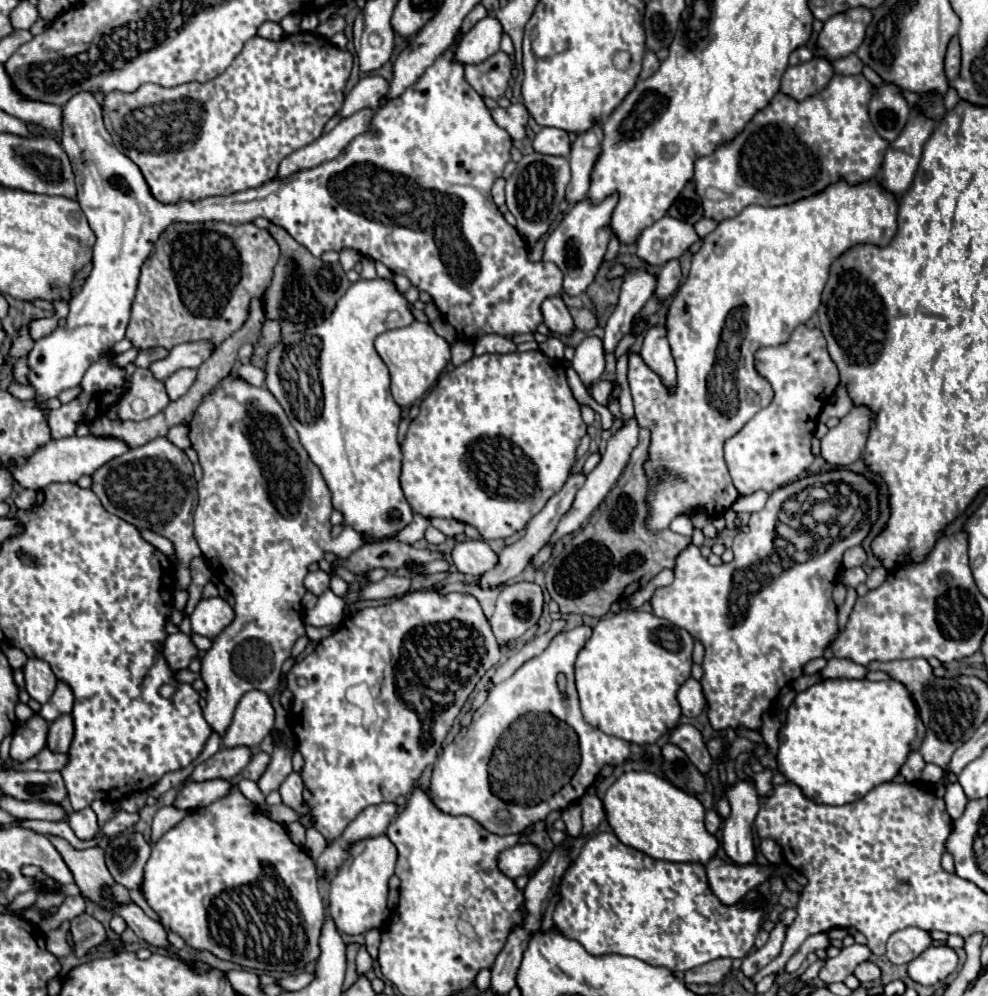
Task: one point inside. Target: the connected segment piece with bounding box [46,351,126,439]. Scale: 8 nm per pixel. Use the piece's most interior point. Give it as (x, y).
(104, 383)

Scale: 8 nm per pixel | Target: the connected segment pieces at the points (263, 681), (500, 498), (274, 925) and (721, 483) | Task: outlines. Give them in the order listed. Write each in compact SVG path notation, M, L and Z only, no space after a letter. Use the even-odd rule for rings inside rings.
M228 373L218 385L214 391L210 391L208 395L204 395L202 403L198 405L192 421L188 423L188 437L192 441L192 449L198 453L198 461L202 465L202 471L204 471L204 477L202 481L198 483L198 505L196 505L196 511L194 511L194 537L198 541L198 547L204 555L204 559L208 561L210 569L220 575L222 583L230 589L230 593L234 595L234 613L236 613L236 619L228 625L228 629L224 629L214 641L212 641L212 647L206 651L204 659L202 659L202 679L206 683L206 691L208 691L208 697L206 697L206 707L204 707L204 719L208 721L208 725L212 727L214 733L218 733L220 737L224 735L224 727L228 727L228 723L232 723L232 711L236 709L236 703L242 699L244 693L256 689L256 687L262 687L262 691L266 691L268 695L274 693L274 689L278 687L278 681L280 681L280 669L282 669L282 663L290 657L292 653L292 647L294 643L304 635L304 621L302 621L302 597L306 593L306 587L304 587L304 577L308 573L308 565L310 563L316 563L324 557L326 551L332 551L338 559L346 559L352 551L360 549L364 545L360 533L356 533L354 529L344 529L338 537L332 537L330 531L332 531L332 525L330 525L330 513L332 513L332 503L330 503L330 491L328 491L328 485L324 483L318 467L308 459L308 453L304 451L302 443L298 441L298 435L296 435L296 429L290 425L288 417L284 415L284 409L280 407L280 403L276 401L276 397L264 389L264 387L252 387L250 383L246 383L244 379L240 379L238 375L234 373Z
M514 351L508 355L484 353L480 357L472 357L470 361L466 361L460 367L454 367L454 369L442 373L436 387L420 403L420 413L410 423L408 433L402 441L402 455L404 457L402 457L400 485L402 485L402 491L406 495L406 501L414 509L414 513L420 513L428 519L434 519L434 517L456 519L456 521L462 521L462 523L476 527L484 539L504 539L504 537L510 537L516 531L524 529L526 523L532 519L532 515L536 515L546 505L548 497L552 497L556 491L562 489L562 485L566 483L570 469L576 461L576 447L580 445L580 439L584 435L586 435L586 423L580 417L580 405L576 403L576 399L570 391L570 385L566 381L566 373L564 373L564 365L560 359L550 359L542 351L526 351L526 353Z
M234 787L232 793L224 799L218 799L216 803L204 807L204 809L194 809L188 813L188 817L178 823L174 829L170 829L154 847L152 847L152 855L146 863L146 869L144 869L144 883L142 883L142 895L144 899L148 901L148 905L156 911L156 915L160 917L162 925L168 927L170 931L178 933L190 947L194 949L206 949L210 953L214 953L216 957L220 959L226 959L226 961L232 961L232 963L238 963L246 969L258 969L258 971L286 971L286 973L292 973L292 971L298 971L298 969L304 969L308 963L316 961L320 957L320 945L318 945L318 939L320 939L320 931L322 931L322 925L324 925L324 919L326 919L326 907L324 907L324 899L318 891L318 875L316 875L316 867L314 867L314 861L308 857L308 853L294 845L284 829L284 825L280 823L274 823L270 821L268 817L260 815L254 805ZM264 867L270 867L272 873L276 875L276 885L254 885L258 883L260 879L264 879L266 875L266 869Z
M876 181L854 187L848 183L836 183L820 195L792 205L748 205L738 217L722 221L704 237L700 251L692 257L690 275L672 297L666 315L666 333L678 367L676 393L668 395L666 387L644 365L638 353L631 353L628 358L627 380L634 399L636 421L640 427L650 429L648 459L644 463L644 475L648 479L648 519L644 525L648 531L666 529L672 519L686 511L696 511L714 519L734 505L738 491L732 485L730 475L722 473L724 443L774 397L770 383L760 377L754 367L754 353L770 345L776 347L786 343L792 331L798 325L804 325L818 311L820 295L836 255L842 255L848 247L856 247L856 243L886 247L896 235L896 213L896 199L882 191Z

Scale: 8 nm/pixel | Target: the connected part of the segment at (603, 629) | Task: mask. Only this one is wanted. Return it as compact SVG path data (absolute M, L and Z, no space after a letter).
M620 611L618 615L608 615L600 619L600 623L594 627L590 641L584 645L576 659L576 687L584 719L606 735L614 735L638 745L654 743L666 731L674 729L680 719L676 693L682 683L690 679L692 647L694 639L688 631L652 613Z

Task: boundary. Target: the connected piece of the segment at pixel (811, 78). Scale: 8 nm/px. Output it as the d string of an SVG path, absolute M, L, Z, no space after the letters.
M814 57L808 63L796 65L796 67L788 67L782 75L782 89L784 95L796 99L796 101L804 101L812 95L816 95L816 91L822 91L828 81L832 79L832 65L826 59Z

